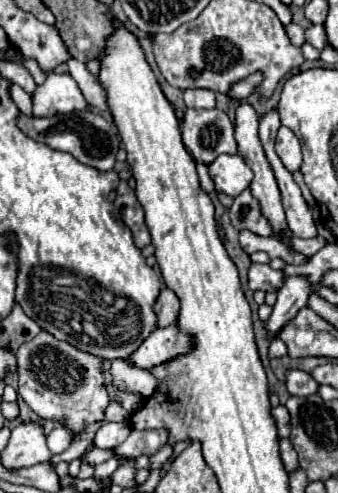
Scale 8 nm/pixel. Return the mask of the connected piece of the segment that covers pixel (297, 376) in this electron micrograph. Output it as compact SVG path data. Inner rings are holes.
M290 369L286 373L286 387L288 387L288 393L296 397L308 397L318 393L318 383L308 373L298 369Z

